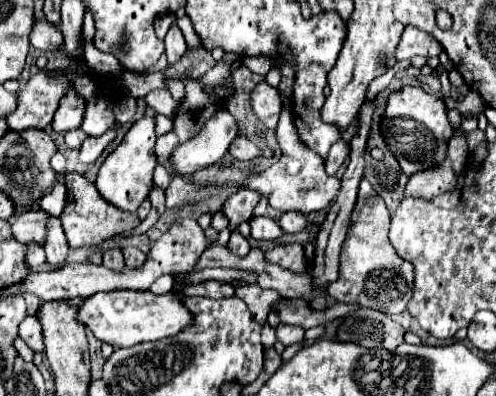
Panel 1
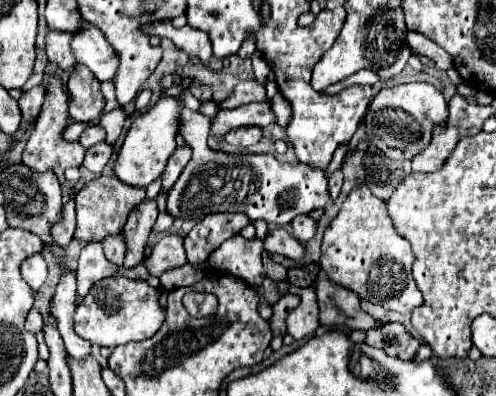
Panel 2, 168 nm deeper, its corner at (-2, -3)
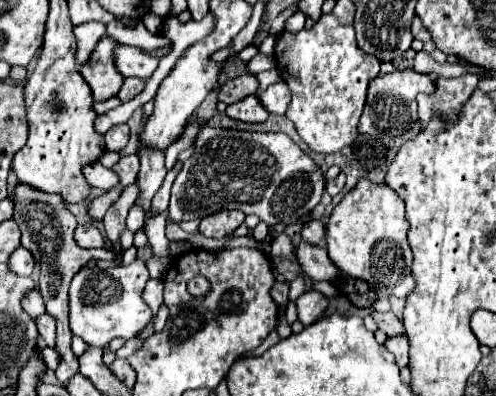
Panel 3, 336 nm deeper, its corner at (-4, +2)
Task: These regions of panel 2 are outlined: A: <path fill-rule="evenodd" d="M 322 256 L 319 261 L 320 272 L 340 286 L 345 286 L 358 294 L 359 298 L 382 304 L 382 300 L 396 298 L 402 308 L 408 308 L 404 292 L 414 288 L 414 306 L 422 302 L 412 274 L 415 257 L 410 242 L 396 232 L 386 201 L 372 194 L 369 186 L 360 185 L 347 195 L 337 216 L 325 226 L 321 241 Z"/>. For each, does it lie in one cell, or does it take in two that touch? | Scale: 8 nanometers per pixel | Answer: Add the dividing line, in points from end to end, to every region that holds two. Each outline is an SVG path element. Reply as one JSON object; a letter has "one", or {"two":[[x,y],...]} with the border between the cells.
{"A":"one"}

